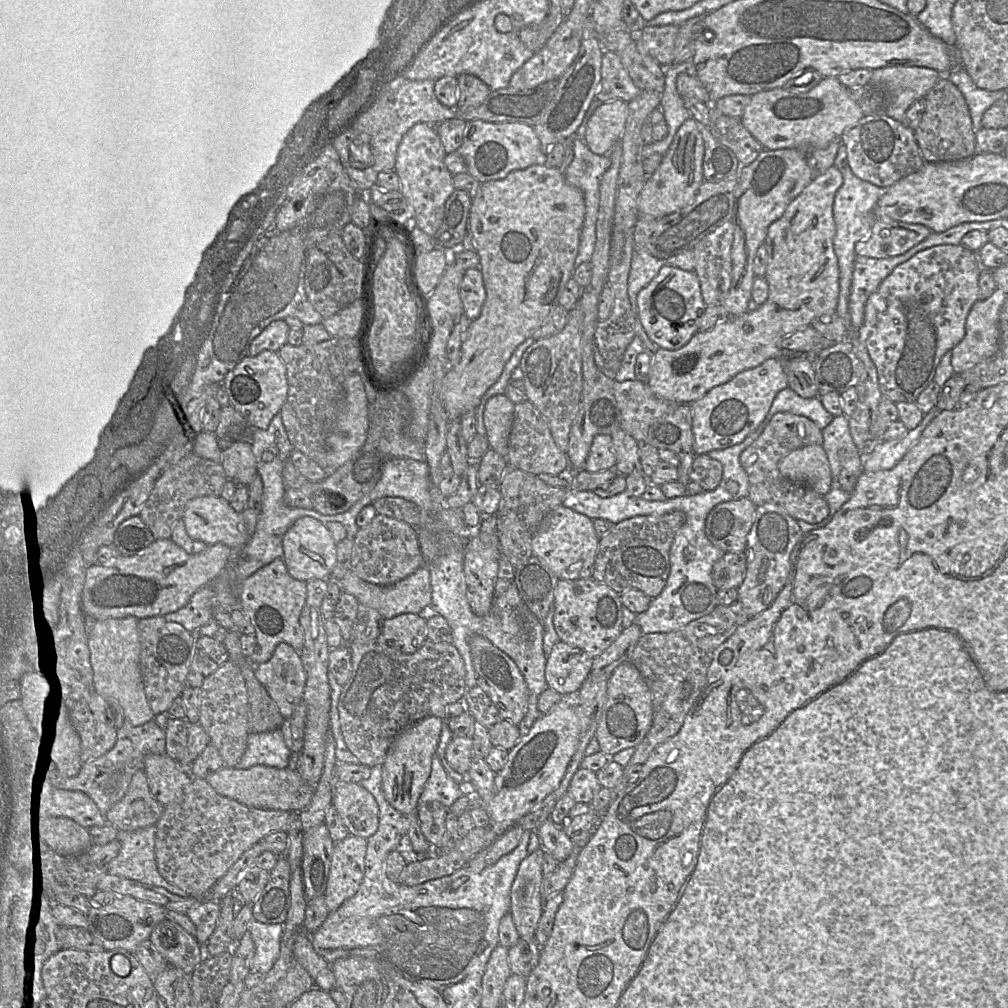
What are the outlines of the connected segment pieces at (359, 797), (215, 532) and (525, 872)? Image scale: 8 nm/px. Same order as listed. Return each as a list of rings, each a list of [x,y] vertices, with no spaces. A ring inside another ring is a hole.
[[[339,783],[332,791],[336,808],[350,835],[369,838],[379,827],[379,808],[375,798],[360,783]]]
[[[200,496],[190,500],[182,519],[187,534],[207,545],[222,543],[241,550],[249,541],[242,513],[218,496]]]
[[[540,847],[528,854],[520,863],[511,887],[510,913],[520,939],[534,939],[542,915],[544,902],[541,896],[542,864],[545,850]]]

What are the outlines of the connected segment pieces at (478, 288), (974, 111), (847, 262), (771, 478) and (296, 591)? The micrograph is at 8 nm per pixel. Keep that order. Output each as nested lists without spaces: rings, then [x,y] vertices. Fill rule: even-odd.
[[[480,268],[467,269],[459,288],[464,314],[471,321],[474,321],[479,317],[486,299],[486,290]]]
[[[962,68],[954,69],[946,76],[957,86],[963,94],[972,120],[974,132],[979,131],[982,126],[982,117],[985,111],[995,102],[1005,99],[1007,90],[989,91],[978,88],[969,74]]]
[[[844,144],[838,148],[834,165],[843,175],[843,184],[837,190],[834,198],[833,214],[836,224],[836,235],[834,237],[834,250],[838,258],[839,266],[839,300],[836,308],[837,314],[843,319],[845,325],[851,328],[849,313],[849,297],[853,277],[854,262],[856,258],[855,245],[857,242],[867,239],[872,227],[877,220],[875,206],[885,189],[870,182],[858,178],[848,164],[847,149]]]
[[[789,412],[776,413],[761,435],[740,455],[740,463],[749,480],[748,498],[756,505],[774,503],[782,507],[796,520],[818,523],[829,514],[829,506],[823,495],[809,486],[785,478],[779,471],[779,462],[790,452],[808,446],[823,445],[822,429],[811,419]]]
[[[283,558],[275,559],[242,582],[238,582],[236,589],[238,605],[253,625],[259,645],[258,651],[248,657],[254,666],[270,660],[276,646],[281,642],[301,651],[304,645],[304,634],[300,616],[306,603],[307,593],[307,582],[293,578]]]

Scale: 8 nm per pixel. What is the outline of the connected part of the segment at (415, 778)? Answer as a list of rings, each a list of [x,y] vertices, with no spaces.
[[[430,716],[402,730],[395,738],[384,763],[382,764],[382,791],[385,799],[397,811],[410,820],[407,833],[410,846],[419,855],[425,856],[436,851],[426,840],[418,818],[418,802],[430,776],[432,758],[438,747],[443,720]]]

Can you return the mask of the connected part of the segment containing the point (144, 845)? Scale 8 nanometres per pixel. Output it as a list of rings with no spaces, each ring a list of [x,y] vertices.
[[[156,824],[134,831],[119,830],[119,854],[107,865],[109,873],[151,886],[163,887],[182,897],[189,894],[159,873],[155,856]]]

